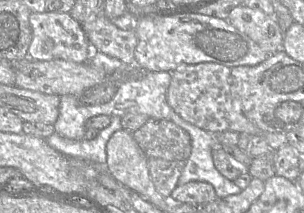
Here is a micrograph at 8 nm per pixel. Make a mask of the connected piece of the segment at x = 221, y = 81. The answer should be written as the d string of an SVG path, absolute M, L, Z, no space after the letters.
M202 62L178 67L172 72L167 90L167 103L185 121L209 133L227 130L254 136L262 134L270 150L276 151L287 144L284 133L262 133L242 112L241 102L231 90L231 68L214 62Z

